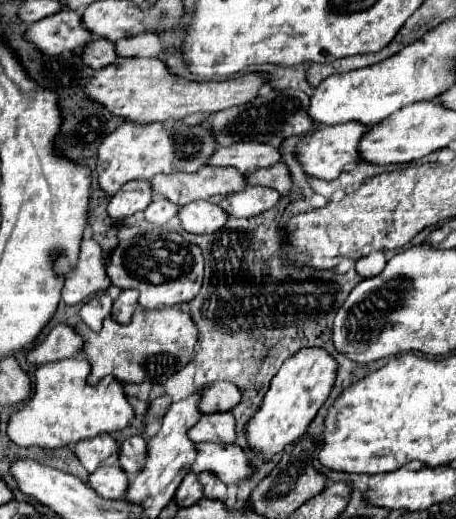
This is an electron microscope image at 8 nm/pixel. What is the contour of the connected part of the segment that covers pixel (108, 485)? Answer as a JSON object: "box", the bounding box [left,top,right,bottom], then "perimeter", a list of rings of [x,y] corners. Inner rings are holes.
{"box":[87,466,129,500],"perimeter":[[[99,466],[95,472],[89,474],[87,484],[101,496],[101,498],[113,498],[119,500],[123,492],[127,490],[129,478],[127,474],[121,474],[117,466]]]}

